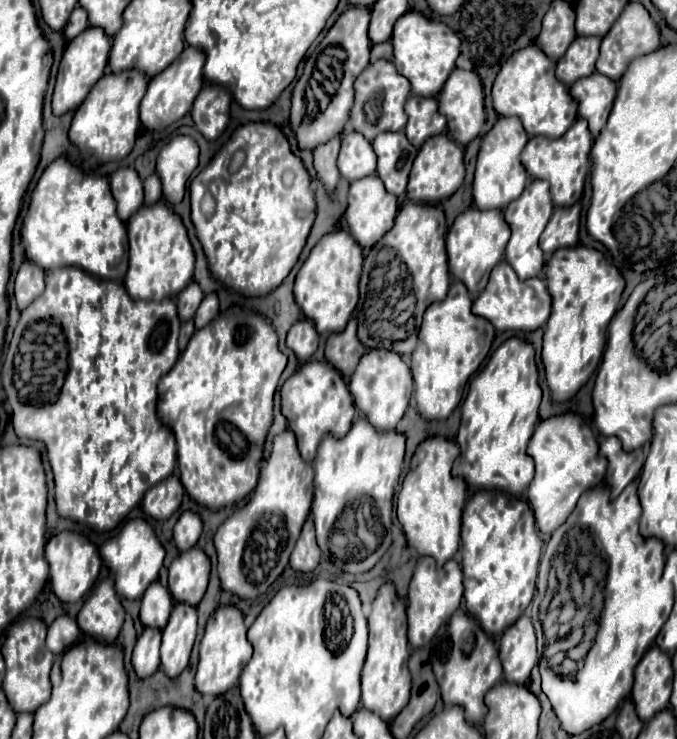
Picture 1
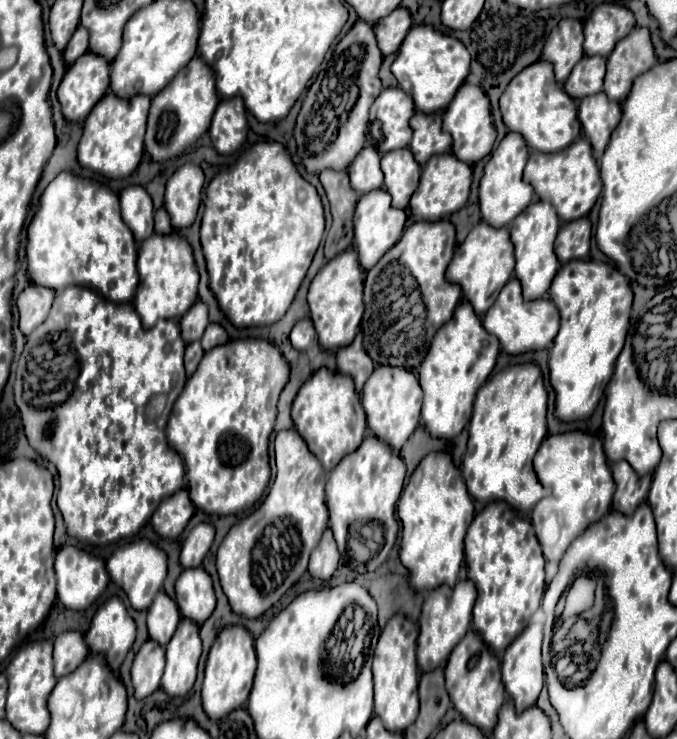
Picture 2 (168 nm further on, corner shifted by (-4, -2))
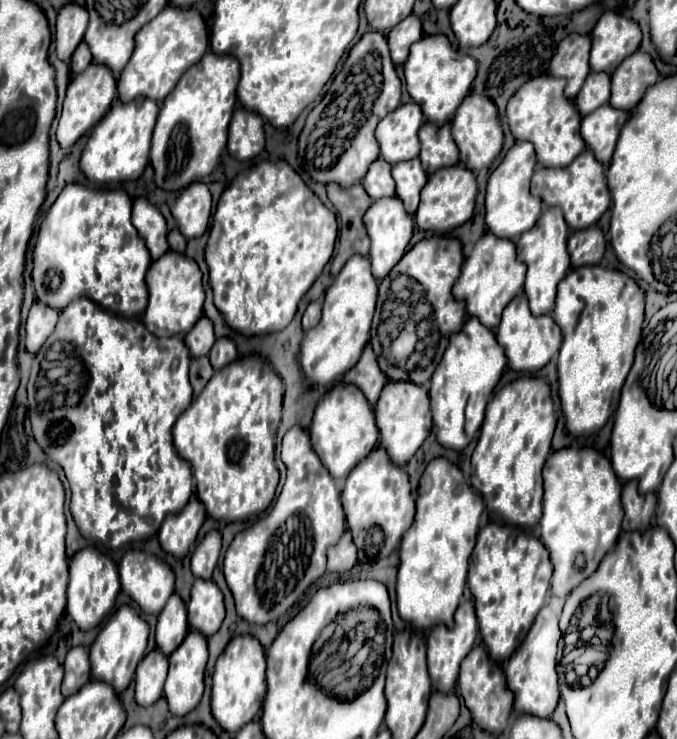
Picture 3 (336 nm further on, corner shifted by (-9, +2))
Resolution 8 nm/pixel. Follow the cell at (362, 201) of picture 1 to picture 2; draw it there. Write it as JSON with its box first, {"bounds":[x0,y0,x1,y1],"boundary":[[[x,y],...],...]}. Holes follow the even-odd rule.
{"bounds":[354,188,408,272],"boundary":[[[382,188],[376,192],[368,192],[358,200],[356,214],[354,214],[354,244],[356,244],[358,260],[360,260],[360,266],[364,268],[364,272],[368,272],[372,266],[376,266],[378,260],[400,240],[406,220],[408,220],[406,212],[392,208],[388,192]]]}

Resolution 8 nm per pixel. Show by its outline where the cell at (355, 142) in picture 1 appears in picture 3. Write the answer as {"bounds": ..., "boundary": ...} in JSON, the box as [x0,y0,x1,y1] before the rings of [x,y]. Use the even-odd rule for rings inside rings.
{"bounds":[361,158,395,200],"boundary":[[[377,158],[371,166],[365,178],[361,180],[363,188],[371,196],[371,200],[379,200],[385,196],[395,196],[395,182],[391,178],[391,164]]]}

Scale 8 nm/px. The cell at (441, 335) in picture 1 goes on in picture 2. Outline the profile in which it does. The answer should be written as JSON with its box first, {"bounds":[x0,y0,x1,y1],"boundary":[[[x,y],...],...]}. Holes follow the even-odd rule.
{"bounds":[418,302,500,438],"boundary":[[[462,302],[454,318],[436,332],[428,356],[424,358],[424,364],[420,364],[418,378],[420,386],[424,390],[424,404],[422,404],[422,420],[424,428],[434,438],[454,438],[458,436],[464,426],[470,422],[472,406],[478,388],[488,380],[496,366],[496,358],[500,354],[500,342],[496,336],[490,336],[480,318],[474,314],[472,306],[468,302]]]}

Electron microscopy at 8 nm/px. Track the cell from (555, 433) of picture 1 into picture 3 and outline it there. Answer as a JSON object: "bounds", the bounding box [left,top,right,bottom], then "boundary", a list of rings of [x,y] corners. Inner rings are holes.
{"bounds":[539,446,621,598],"boundary":[[[591,446],[555,450],[543,468],[545,496],[539,538],[553,562],[553,592],[565,598],[581,580],[595,572],[601,558],[615,546],[621,532],[621,482],[607,456]]]}

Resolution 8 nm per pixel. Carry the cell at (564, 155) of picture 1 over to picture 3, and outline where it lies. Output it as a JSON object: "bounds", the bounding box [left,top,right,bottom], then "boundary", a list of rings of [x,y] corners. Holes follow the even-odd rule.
{"bounds":[531,148,611,230],"boundary":[[[585,148],[569,168],[537,168],[531,178],[531,192],[537,194],[545,206],[557,206],[565,214],[565,222],[571,230],[581,230],[597,224],[601,214],[609,208],[611,196],[605,178],[603,164]]]}

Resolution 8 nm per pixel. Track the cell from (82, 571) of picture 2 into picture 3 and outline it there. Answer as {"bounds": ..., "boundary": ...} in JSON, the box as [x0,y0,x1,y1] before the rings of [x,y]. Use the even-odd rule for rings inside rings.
{"bounds":[67,548,119,630],"boundary":[[[83,548],[75,552],[69,562],[69,586],[67,586],[67,614],[81,630],[95,628],[113,608],[119,592],[119,572],[111,558],[103,556],[95,548]]]}

